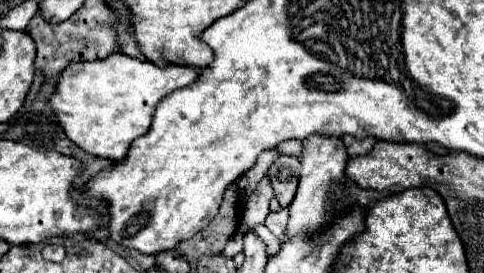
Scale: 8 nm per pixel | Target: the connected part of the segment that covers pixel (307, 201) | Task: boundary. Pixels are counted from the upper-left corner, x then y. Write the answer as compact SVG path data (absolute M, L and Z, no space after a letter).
M315 136L307 138L303 142L303 152L301 152L301 174L299 174L299 188L289 204L289 222L287 228L281 236L283 242L295 238L295 236L321 236L325 234L341 216L347 216L353 208L369 210L375 200L381 198L379 192L375 190L363 190L357 186L349 176L345 174L349 156L345 154L345 148L339 138L321 138Z

